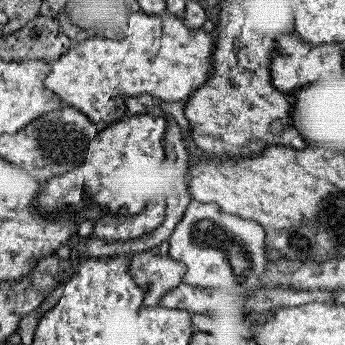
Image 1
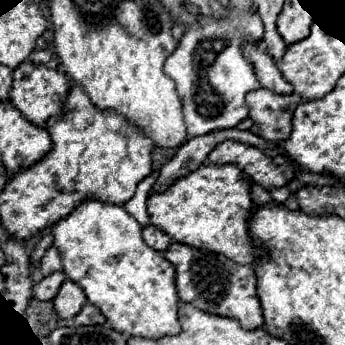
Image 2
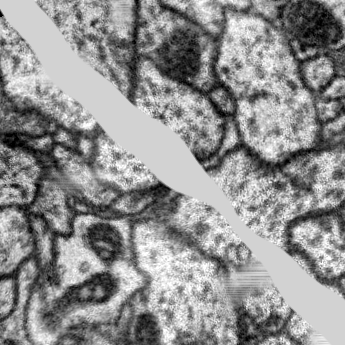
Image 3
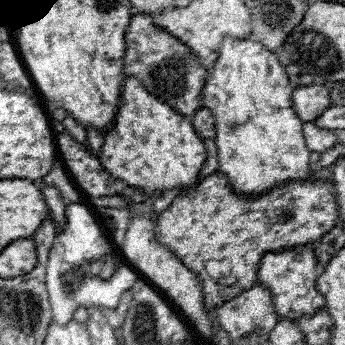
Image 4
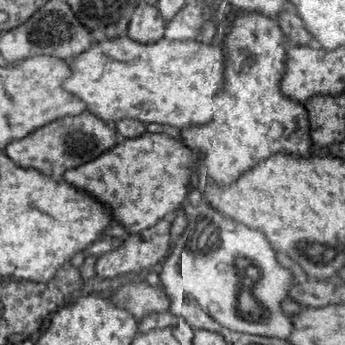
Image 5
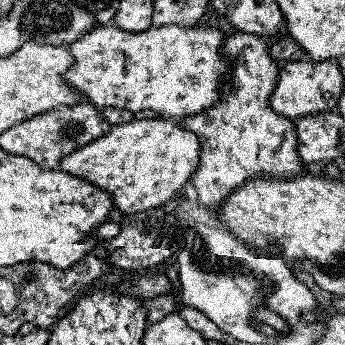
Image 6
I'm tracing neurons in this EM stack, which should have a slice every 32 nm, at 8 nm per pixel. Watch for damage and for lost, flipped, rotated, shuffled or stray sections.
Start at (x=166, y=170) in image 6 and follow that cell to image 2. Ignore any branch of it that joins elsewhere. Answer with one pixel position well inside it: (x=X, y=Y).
(x=210, y=206)

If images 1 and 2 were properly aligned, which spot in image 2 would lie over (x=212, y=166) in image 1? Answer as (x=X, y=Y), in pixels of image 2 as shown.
(x=154, y=142)

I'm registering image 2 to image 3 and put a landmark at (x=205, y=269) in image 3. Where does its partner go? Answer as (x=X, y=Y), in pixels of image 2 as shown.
(x=111, y=94)

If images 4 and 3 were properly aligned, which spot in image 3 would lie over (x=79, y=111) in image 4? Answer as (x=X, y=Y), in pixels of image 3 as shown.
(x=70, y=124)

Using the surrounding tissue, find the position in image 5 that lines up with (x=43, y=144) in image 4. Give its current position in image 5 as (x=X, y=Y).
(x=105, y=312)

